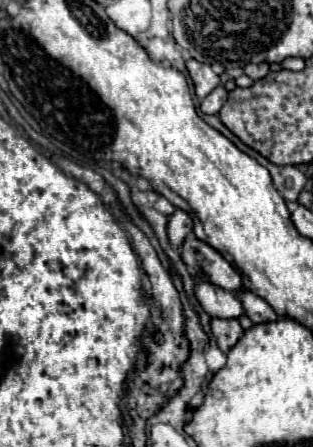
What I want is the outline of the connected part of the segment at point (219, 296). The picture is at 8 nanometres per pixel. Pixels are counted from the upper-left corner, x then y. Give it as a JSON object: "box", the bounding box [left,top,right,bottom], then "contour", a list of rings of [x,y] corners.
{"box":[193,277,243,319],"contour":[[[199,277],[193,279],[195,279],[195,297],[199,299],[207,315],[219,319],[231,319],[231,317],[237,319],[239,315],[243,315],[243,307],[235,293],[211,285],[207,281],[199,281]]]}

